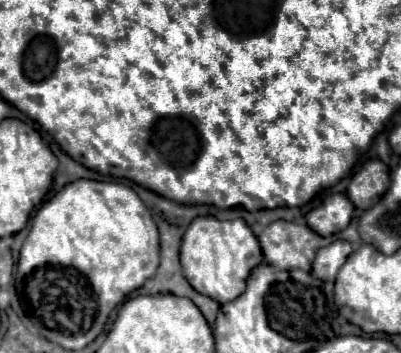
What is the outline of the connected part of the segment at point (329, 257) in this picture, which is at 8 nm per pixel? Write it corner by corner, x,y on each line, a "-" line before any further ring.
334,240
332,244
318,250
316,260
312,264
312,274
320,280
332,282
352,252
352,244
346,240

